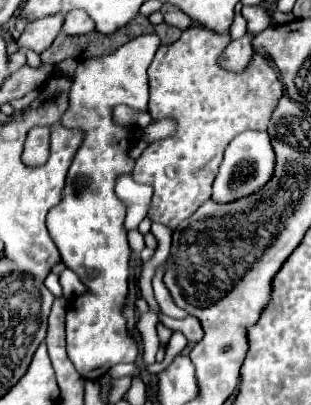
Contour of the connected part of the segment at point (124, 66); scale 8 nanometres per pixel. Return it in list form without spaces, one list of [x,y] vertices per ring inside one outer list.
[[[146,34],[148,38],[134,38],[132,42],[120,46],[114,54],[104,58],[90,58],[88,62],[80,62],[74,74],[74,84],[70,88],[70,108],[61,118],[65,128],[80,128],[84,130],[84,142],[78,148],[72,166],[66,176],[66,186],[62,192],[62,200],[48,212],[48,230],[54,244],[60,250],[62,262],[74,270],[80,280],[88,286],[88,294],[74,298],[68,306],[66,314],[66,340],[68,340],[68,358],[76,366],[82,378],[98,380],[110,366],[120,362],[134,362],[138,354],[136,340],[128,336],[126,318],[122,316],[120,306],[126,302],[128,294],[128,270],[130,270],[130,248],[124,230],[126,204],[114,194],[114,182],[120,174],[132,174],[134,158],[128,156],[130,146],[136,140],[136,126],[120,126],[114,122],[114,106],[128,106],[136,112],[148,112],[148,78],[146,70],[160,46],[160,38],[156,34]]]

